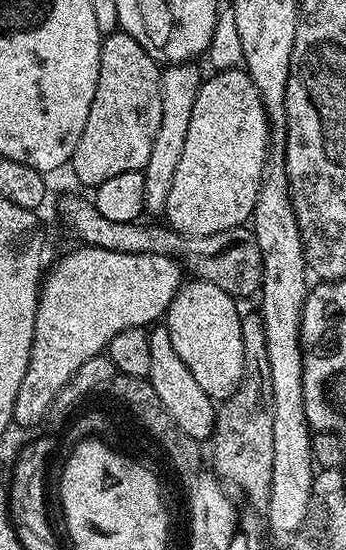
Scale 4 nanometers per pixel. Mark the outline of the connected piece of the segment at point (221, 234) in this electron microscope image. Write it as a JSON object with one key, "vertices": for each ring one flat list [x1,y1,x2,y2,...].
{"vertices":[[68,193,56,205,56,213,60,221,77,237,77,242,94,249,118,251,138,255,166,255,175,257,185,270,192,272,197,281,214,283,214,287,222,287,231,297,255,298,260,292,262,283,262,251,258,251,256,236,251,228,239,225,226,231,214,231,214,235,201,237,185,237,183,233,167,224,144,225,140,221,130,223,114,223,114,219,106,219,102,211,98,211,95,200,79,197,76,193]]}

